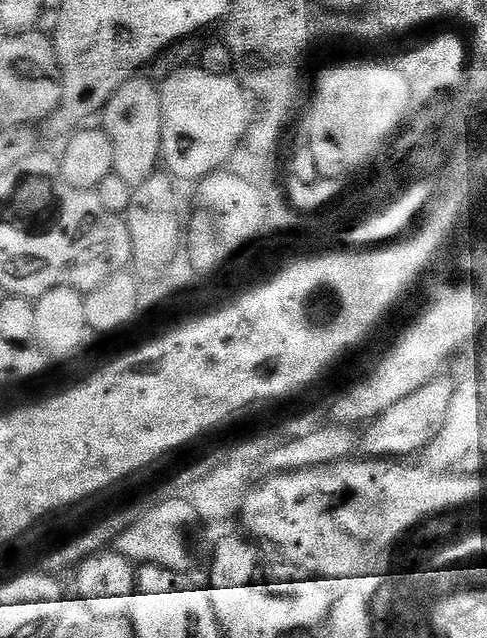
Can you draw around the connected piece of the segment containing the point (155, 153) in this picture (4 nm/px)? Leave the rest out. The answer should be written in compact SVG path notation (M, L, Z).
M134 76L117 89L108 102L105 103L103 117L103 129L109 135L113 147L115 148L115 164L113 169L119 176L123 176L123 180L127 180L130 186L136 188L141 185L143 180L152 177L158 169L159 163L162 161L162 146L163 140L163 109L160 104L161 91L156 81L148 82L142 76Z

